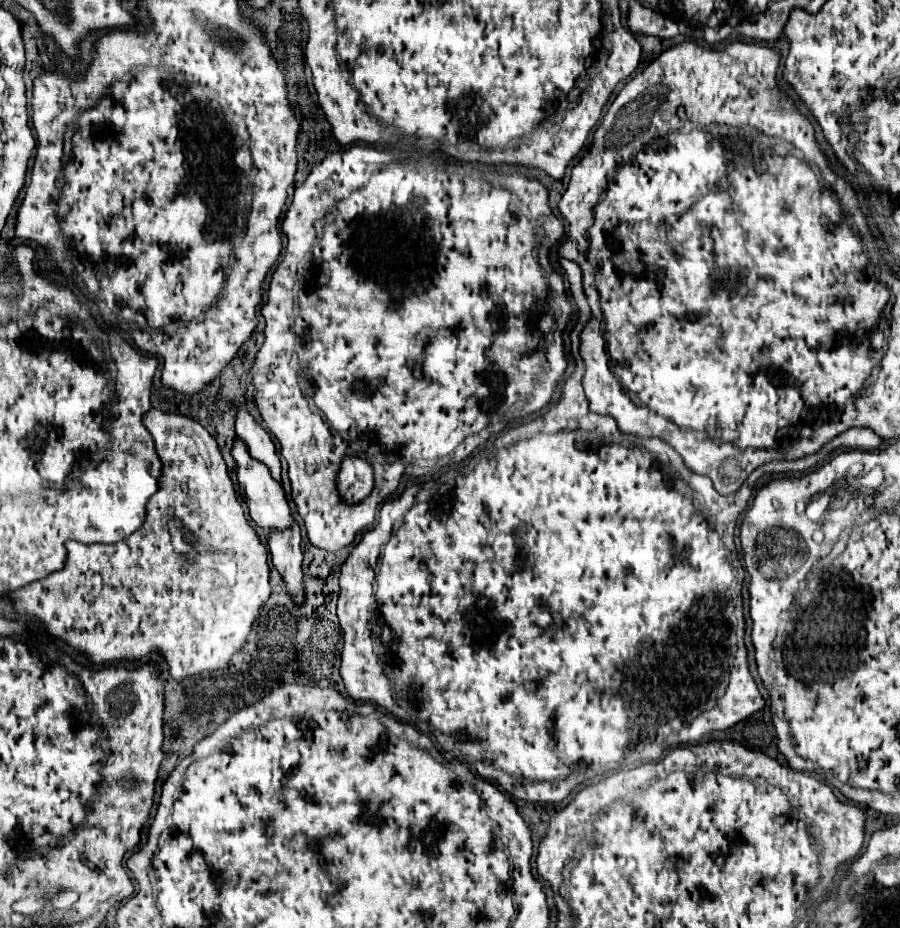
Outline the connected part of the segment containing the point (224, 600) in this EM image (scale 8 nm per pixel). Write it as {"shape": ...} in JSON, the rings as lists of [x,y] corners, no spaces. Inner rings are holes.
{"shape":[[[149,409],[143,415],[143,425],[155,439],[163,467],[159,491],[147,501],[147,517],[141,529],[117,545],[83,545],[67,541],[67,565],[43,581],[35,581],[15,593],[9,593],[9,599],[13,601],[13,611],[17,613],[17,601],[23,597],[25,611],[21,615],[37,617],[47,635],[65,641],[71,649],[83,653],[95,665],[123,660],[146,662],[153,655],[159,655],[167,663],[169,675],[181,683],[183,679],[203,671],[225,669],[233,653],[241,651],[261,607],[271,595],[267,549],[245,517],[245,509],[237,499],[227,465],[211,433],[191,417],[159,409]],[[172,519],[179,519],[187,531],[199,537],[201,543],[209,543],[213,548],[205,547],[192,535],[196,543],[193,561],[188,563],[183,555],[177,557],[171,547],[169,532]],[[179,579],[183,579],[181,583],[187,583],[189,587],[185,593],[179,593]]]}

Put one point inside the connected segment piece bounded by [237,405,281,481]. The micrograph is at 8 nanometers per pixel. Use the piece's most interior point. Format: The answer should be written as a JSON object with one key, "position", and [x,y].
{"position":[258,441]}

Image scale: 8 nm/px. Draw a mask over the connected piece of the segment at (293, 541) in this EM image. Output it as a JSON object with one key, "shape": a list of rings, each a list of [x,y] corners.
{"shape":[[[299,525],[287,531],[271,531],[269,533],[269,551],[273,567],[279,571],[287,593],[291,595],[295,605],[303,605],[305,601],[305,585],[303,585],[303,553],[301,553],[301,535]]]}

